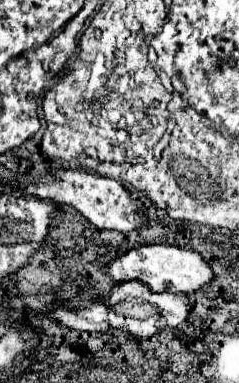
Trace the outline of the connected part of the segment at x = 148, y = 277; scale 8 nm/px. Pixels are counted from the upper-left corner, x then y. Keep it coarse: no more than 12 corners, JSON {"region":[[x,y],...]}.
{"region":[[143,245],[111,261],[117,281],[195,293],[215,277],[197,251]]}

